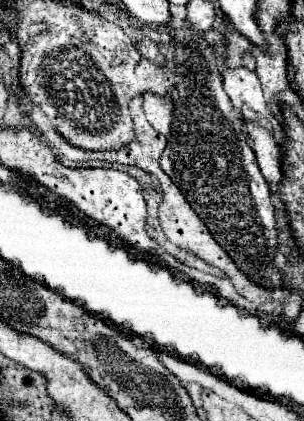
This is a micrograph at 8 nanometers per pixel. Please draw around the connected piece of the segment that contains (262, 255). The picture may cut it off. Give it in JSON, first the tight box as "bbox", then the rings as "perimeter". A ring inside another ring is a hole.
{"bbox":[161,25,283,289],"perimeter":[[[189,25],[173,27],[171,37],[173,37],[171,45],[175,47],[175,77],[177,77],[175,89],[171,93],[175,101],[175,113],[173,113],[175,117],[171,125],[173,133],[169,135],[167,147],[161,155],[161,167],[179,187],[179,191],[185,195],[193,211],[207,225],[213,239],[229,253],[237,269],[265,289],[281,289],[283,287],[281,273],[273,261],[277,251],[277,247],[273,249],[273,245],[277,245],[277,227],[273,217],[269,183],[265,181],[257,165],[249,135],[245,131],[245,123],[233,113],[233,103],[229,95],[223,91],[217,53],[205,41],[203,31],[195,31]]]}

